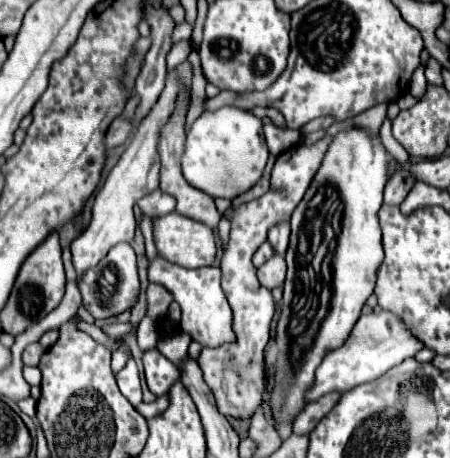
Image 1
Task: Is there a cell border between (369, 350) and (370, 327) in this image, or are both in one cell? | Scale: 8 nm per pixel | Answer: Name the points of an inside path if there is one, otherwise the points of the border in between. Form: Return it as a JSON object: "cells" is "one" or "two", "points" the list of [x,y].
{"cells":"one","points":[[363,340]]}

